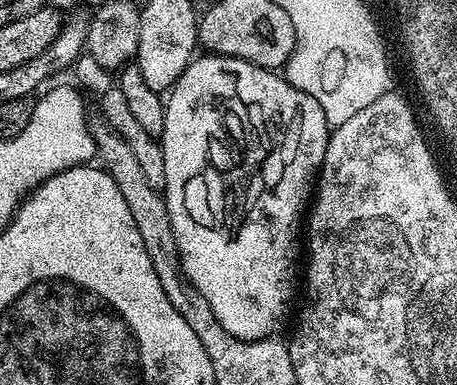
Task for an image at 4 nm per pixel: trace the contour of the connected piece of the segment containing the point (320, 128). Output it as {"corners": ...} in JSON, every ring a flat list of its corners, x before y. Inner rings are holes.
{"corners":[[202,53,191,59,190,64,180,73,174,86,168,92,165,100,165,115,163,131,160,136,160,150,164,161,164,177,166,186,164,198,166,208,172,221,172,229,178,246,178,257,182,260,182,274,186,276,194,290,199,291,208,301,216,321,232,333,232,337,241,339,269,339,279,334,282,322,290,311,290,302,294,299,294,290,300,287,300,235,298,230,304,227,304,212,312,199,319,171,322,170,324,153,328,149,331,127,326,120,324,109,311,95,300,89,291,87,290,83,277,70,268,67,258,67,247,59,237,59,231,55,215,55]]}

